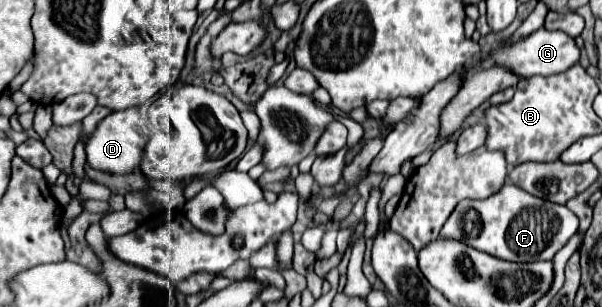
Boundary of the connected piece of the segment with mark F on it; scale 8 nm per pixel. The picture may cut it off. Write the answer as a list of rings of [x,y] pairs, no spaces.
[[[505,184],[499,192],[485,200],[461,200],[441,228],[439,238],[465,242],[475,250],[487,252],[501,260],[535,262],[553,260],[553,256],[567,244],[577,228],[579,218],[567,206],[545,202],[527,194],[515,184]]]

